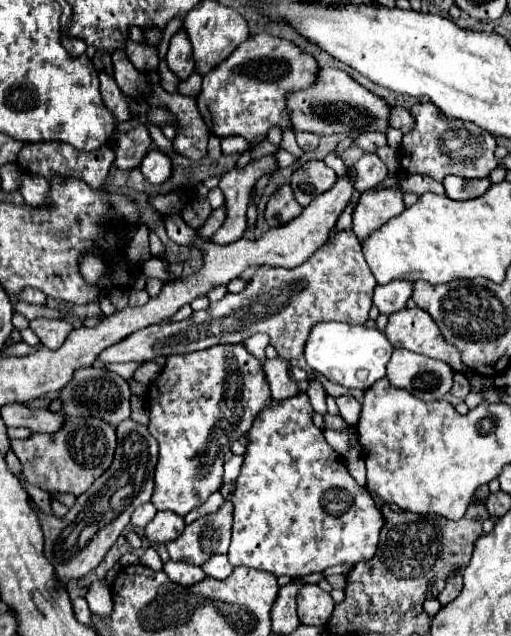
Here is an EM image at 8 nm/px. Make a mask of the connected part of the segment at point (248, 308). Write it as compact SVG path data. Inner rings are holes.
M352 231L336 233L324 247L320 247L306 263L294 269L258 267L246 289L238 295L226 293L204 311L194 311L188 319L178 323L156 323L130 333L126 339L106 347L98 355L104 363L150 361L160 355L192 353L208 349L218 343L242 343L254 333L270 335L270 343L284 359L302 355L310 327L320 321L340 321L348 325L362 325L372 307L372 291L376 279L362 257L356 257L356 235Z

